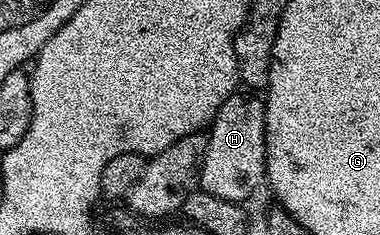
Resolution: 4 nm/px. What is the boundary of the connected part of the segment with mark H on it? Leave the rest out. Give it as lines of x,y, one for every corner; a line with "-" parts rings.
257,93
241,94
227,97
207,128
209,140
201,162
199,187
215,197
223,197
223,201
244,204
266,182
265,100

